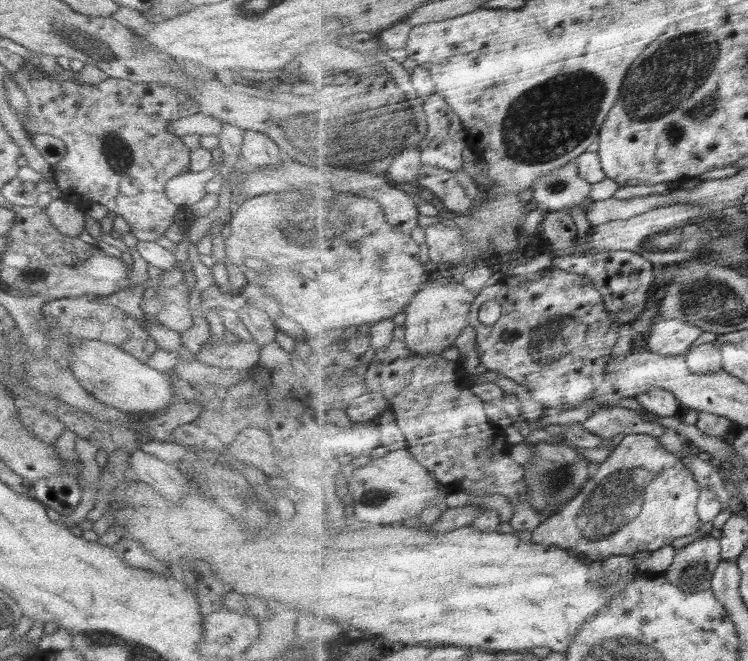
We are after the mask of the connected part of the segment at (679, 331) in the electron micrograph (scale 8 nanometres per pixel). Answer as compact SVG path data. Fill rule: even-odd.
M659 320L652 327L653 333L648 338L648 350L665 355L679 355L688 353L688 348L701 336L704 336L704 330L700 326L684 322L684 320Z

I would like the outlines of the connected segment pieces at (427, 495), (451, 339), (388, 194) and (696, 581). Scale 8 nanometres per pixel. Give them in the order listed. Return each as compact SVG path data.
M398 448L391 452L388 456L372 459L370 466L360 468L354 476L354 480L350 482L350 490L356 496L356 514L366 520L366 522L376 522L376 524L392 524L392 522L402 522L414 516L422 516L422 512L426 510L428 504L436 504L438 506L445 505L445 498L450 491L445 492L439 486L437 477L432 477L432 472L422 466L420 462L411 454L407 454L407 448Z
M447 268L440 269L417 294L413 305L405 310L407 322L404 325L404 341L408 348L420 356L430 357L441 356L446 348L455 346L461 332L470 325L473 305L478 297L476 291L470 290L461 282L456 282Z
M382 188L382 190L366 190L366 196L376 198L384 207L387 217L392 225L410 226L410 222L414 222L414 226L420 226L418 218L418 200L417 195L412 192L390 188Z
M711 536L704 537L698 542L691 543L680 549L674 564L664 573L664 576L682 590L690 594L696 594L696 592L713 588L713 578L722 561L724 561L724 557L721 540Z

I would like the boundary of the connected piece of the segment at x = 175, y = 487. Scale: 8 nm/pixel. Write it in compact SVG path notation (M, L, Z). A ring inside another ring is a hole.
M141 448L136 449L129 458L129 464L135 470L136 477L146 484L154 486L162 498L170 502L178 502L188 490L188 478L180 474L174 464L168 464L151 454L146 454Z

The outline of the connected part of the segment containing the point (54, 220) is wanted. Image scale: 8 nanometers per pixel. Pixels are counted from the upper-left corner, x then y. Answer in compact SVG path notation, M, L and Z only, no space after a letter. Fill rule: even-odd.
M64 197L52 199L45 208L51 223L66 236L78 236L84 227L85 210L70 202L64 201Z

